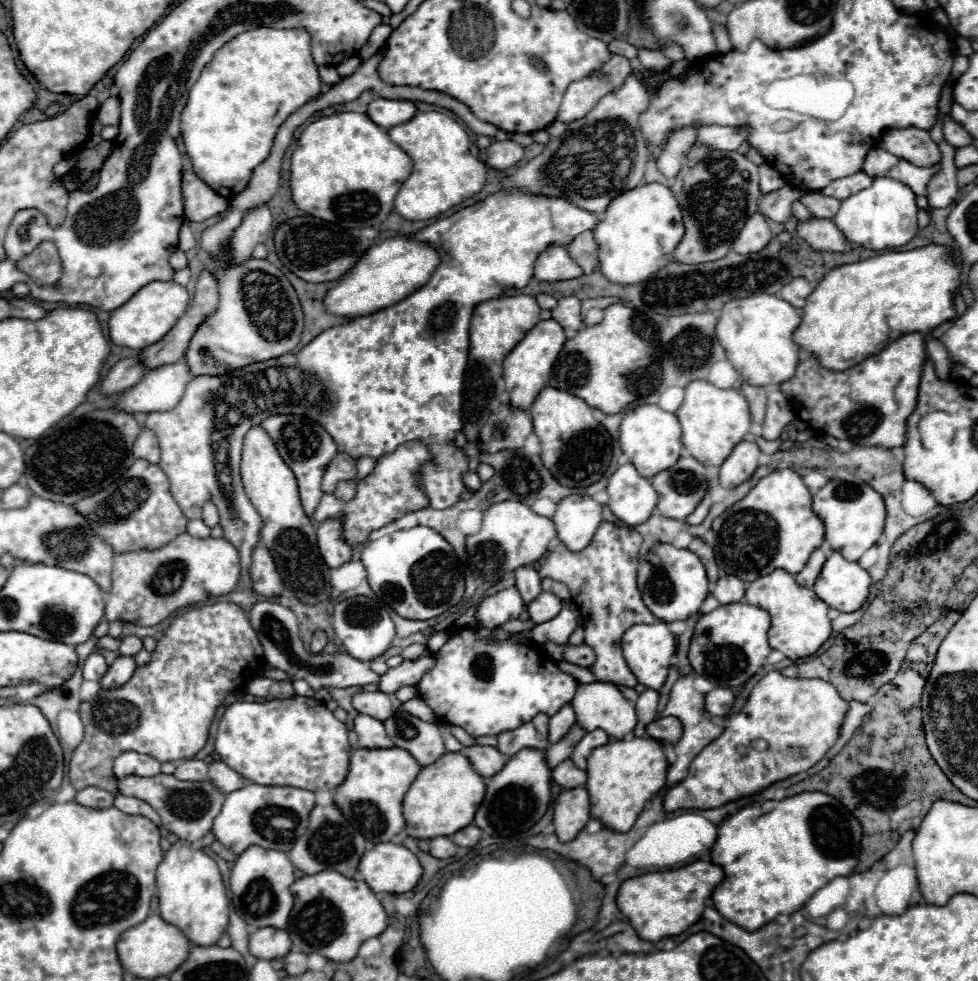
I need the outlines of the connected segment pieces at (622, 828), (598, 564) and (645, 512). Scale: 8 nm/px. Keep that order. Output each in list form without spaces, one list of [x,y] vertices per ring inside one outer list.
[[[652,738],[610,740],[588,756],[586,790],[590,796],[590,814],[614,832],[628,832],[644,804],[664,786],[666,760],[662,744]]]
[[[602,522],[596,530],[592,542],[580,550],[572,552],[564,544],[552,550],[544,564],[540,566],[540,578],[552,578],[568,586],[574,602],[584,618],[584,642],[592,646],[596,652],[596,662],[590,666],[590,672],[600,682],[612,682],[620,686],[634,688],[638,682],[630,672],[622,648],[620,638],[632,624],[652,624],[656,618],[644,606],[640,592],[636,588],[636,568],[638,568],[638,550],[640,550],[640,534],[634,528],[616,526],[610,522]]]
[[[632,464],[620,466],[620,468],[610,476],[608,486],[606,486],[606,492],[608,492],[608,496],[610,496],[608,506],[610,506],[612,514],[614,514],[618,520],[622,520],[624,524],[628,524],[628,526],[638,526],[638,524],[642,524],[644,520],[648,520],[648,516],[652,514],[652,510],[656,508],[656,502],[658,502],[658,494],[656,494],[656,490],[652,488],[650,480],[642,478]]]

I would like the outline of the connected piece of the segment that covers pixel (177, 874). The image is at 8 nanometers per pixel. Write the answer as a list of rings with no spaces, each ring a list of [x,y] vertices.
[[[178,840],[164,854],[164,860],[156,870],[156,884],[160,916],[164,922],[176,926],[196,946],[212,946],[220,940],[228,926],[230,900],[218,866],[208,854],[190,848],[190,844],[184,840]]]

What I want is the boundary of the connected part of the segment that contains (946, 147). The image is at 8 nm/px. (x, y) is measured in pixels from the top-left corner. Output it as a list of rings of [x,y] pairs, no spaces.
[[[942,140],[938,146],[942,152],[942,160],[940,160],[938,172],[928,182],[926,198],[928,198],[930,208],[946,208],[958,194],[958,186],[956,186],[956,170],[958,168],[954,164],[956,148],[950,146],[946,140]]]

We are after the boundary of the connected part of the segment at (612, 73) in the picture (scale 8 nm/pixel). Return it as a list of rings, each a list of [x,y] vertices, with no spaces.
[[[612,54],[610,60],[602,64],[602,68],[568,86],[556,120],[568,124],[580,116],[586,116],[602,96],[618,90],[630,74],[630,60],[626,56]]]

